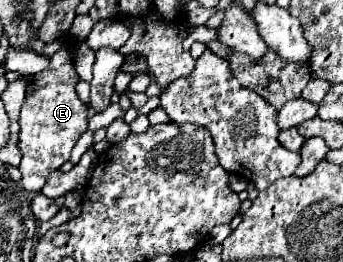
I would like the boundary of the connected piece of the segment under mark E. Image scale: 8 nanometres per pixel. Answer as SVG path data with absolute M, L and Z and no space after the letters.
M62 34L60 40L62 48L50 58L48 68L34 76L34 80L38 80L38 86L28 92L20 112L18 148L22 152L22 162L18 168L22 172L22 186L30 192L42 190L48 174L58 170L66 160L70 160L70 152L76 140L88 130L90 110L76 94L76 84L80 80L74 68L76 40L72 40L70 34Z

